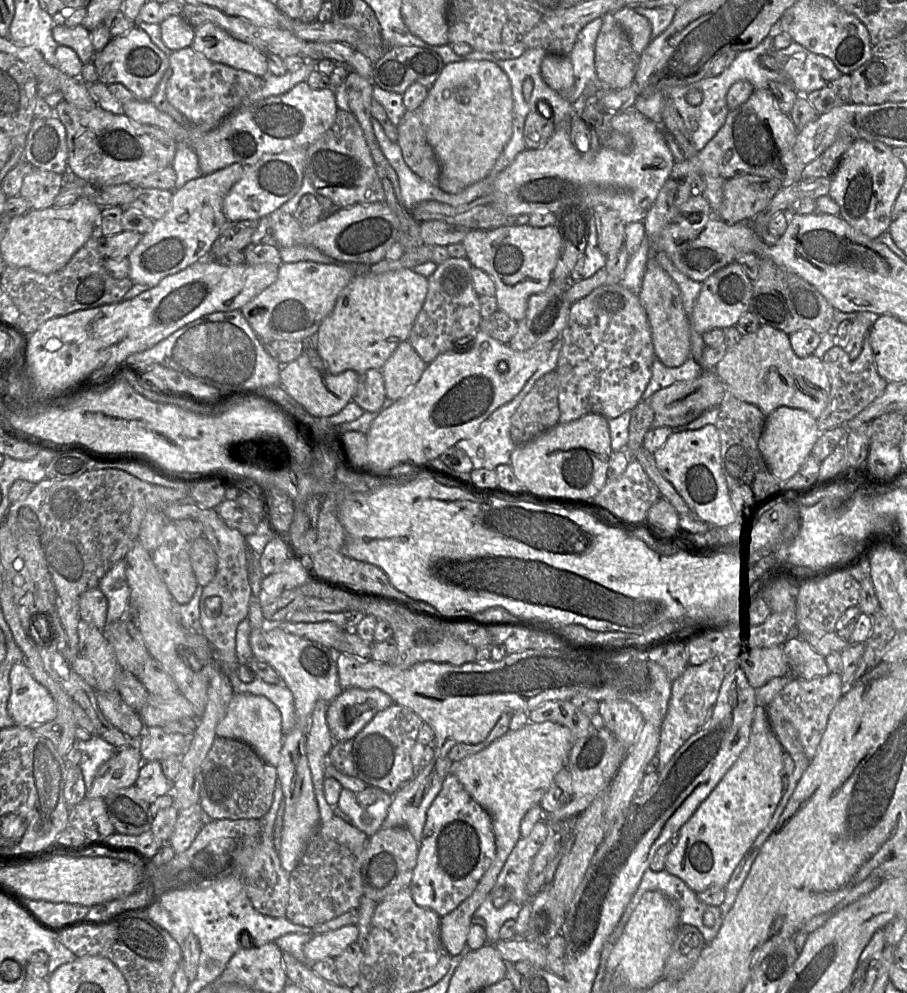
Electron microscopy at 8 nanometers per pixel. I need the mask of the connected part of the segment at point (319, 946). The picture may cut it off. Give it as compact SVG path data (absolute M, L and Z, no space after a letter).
M348 925L324 934L315 934L304 945L306 965L312 965L325 958L336 958L347 946L358 938L356 925Z

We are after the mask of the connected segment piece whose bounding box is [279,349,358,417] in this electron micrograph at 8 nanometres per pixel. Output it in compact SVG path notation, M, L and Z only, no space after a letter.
M305 349L295 361L282 365L279 375L282 388L314 417L338 414L352 401L358 383L358 374L352 370L332 375L327 371L319 372L314 369L309 363Z

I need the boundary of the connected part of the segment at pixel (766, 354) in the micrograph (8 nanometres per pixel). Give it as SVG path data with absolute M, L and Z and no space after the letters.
M767 325L728 348L717 363L715 373L737 399L757 406L766 416L780 406L807 411L818 419L828 405L830 379L822 359L815 355L799 358L793 351L790 335Z

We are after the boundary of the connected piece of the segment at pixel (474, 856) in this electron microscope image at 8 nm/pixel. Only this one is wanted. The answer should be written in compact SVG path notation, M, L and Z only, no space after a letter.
M447 774L426 814L417 863L409 886L414 902L440 917L449 914L473 893L495 855L491 816L471 798L455 775Z

